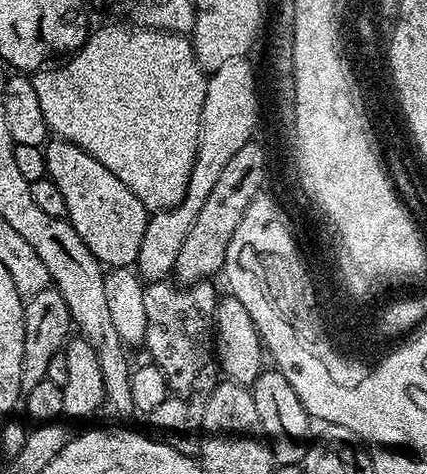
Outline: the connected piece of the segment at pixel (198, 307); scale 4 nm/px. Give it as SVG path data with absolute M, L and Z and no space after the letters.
M162 281L159 283L145 283L145 292L143 293L143 306L147 309L147 333L145 334L145 342L143 344L144 350L149 350L148 358L157 366L163 373L165 384L167 385L167 393L163 397L163 405L159 405L159 409L148 412L147 419L153 422L153 427L158 436L164 442L169 443L175 449L179 449L179 453L184 455L196 456L201 449L201 439L199 432L202 430L204 410L207 406L208 398L218 385L219 382L219 368L217 366L217 356L215 354L215 324L213 318L217 312L217 300L219 298L219 291L213 288L212 282L206 281L203 283L191 283L188 285L178 285L173 281Z

